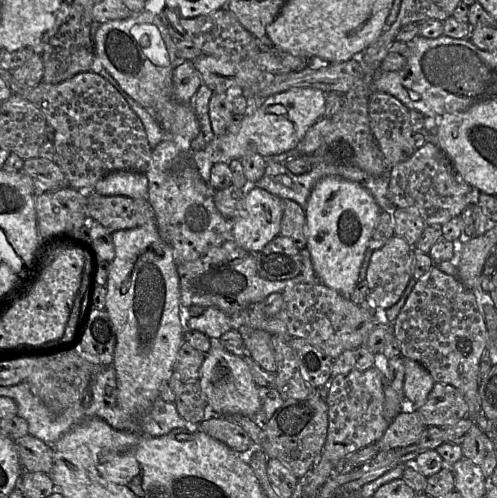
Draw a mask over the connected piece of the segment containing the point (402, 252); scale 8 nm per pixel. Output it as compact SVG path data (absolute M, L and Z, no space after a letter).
M393 235L384 246L373 252L366 273L366 299L372 299L378 308L385 310L399 301L413 276L414 248L415 246L410 246L402 237Z

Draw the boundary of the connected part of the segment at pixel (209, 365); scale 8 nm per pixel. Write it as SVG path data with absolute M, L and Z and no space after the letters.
M219 340L212 341L211 349L202 364L198 382L209 406L210 415L241 414L254 418L260 412L258 386L252 378L245 358L226 351Z

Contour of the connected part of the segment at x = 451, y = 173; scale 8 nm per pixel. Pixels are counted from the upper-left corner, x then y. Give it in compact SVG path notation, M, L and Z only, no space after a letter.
M427 142L409 159L391 168L387 197L396 208L416 211L426 225L443 225L459 216L468 205L478 204L478 193L479 190L463 180L446 154L437 145Z

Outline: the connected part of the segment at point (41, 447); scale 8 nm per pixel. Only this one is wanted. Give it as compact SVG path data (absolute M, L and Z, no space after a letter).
M31 434L18 438L14 442L25 471L50 474L54 464L54 448L51 444Z

